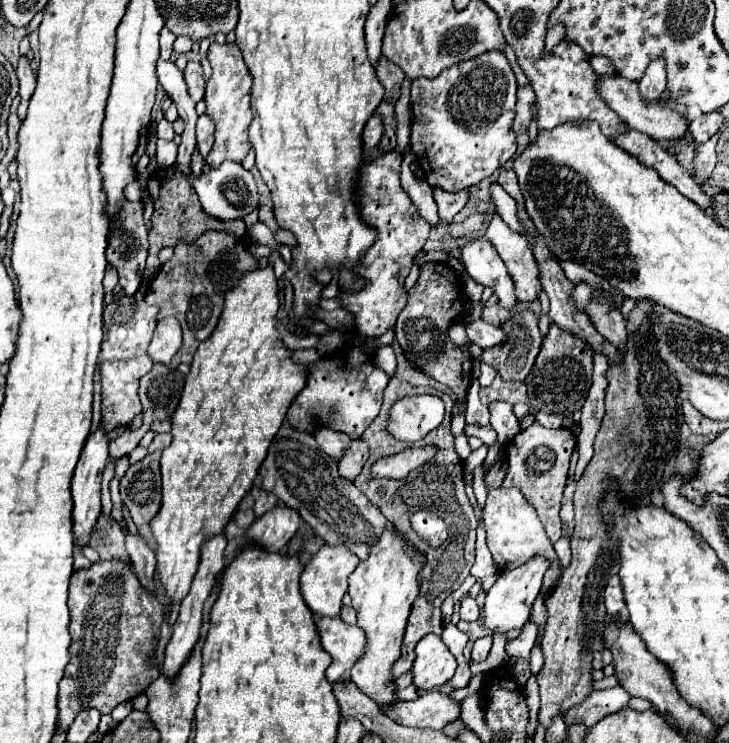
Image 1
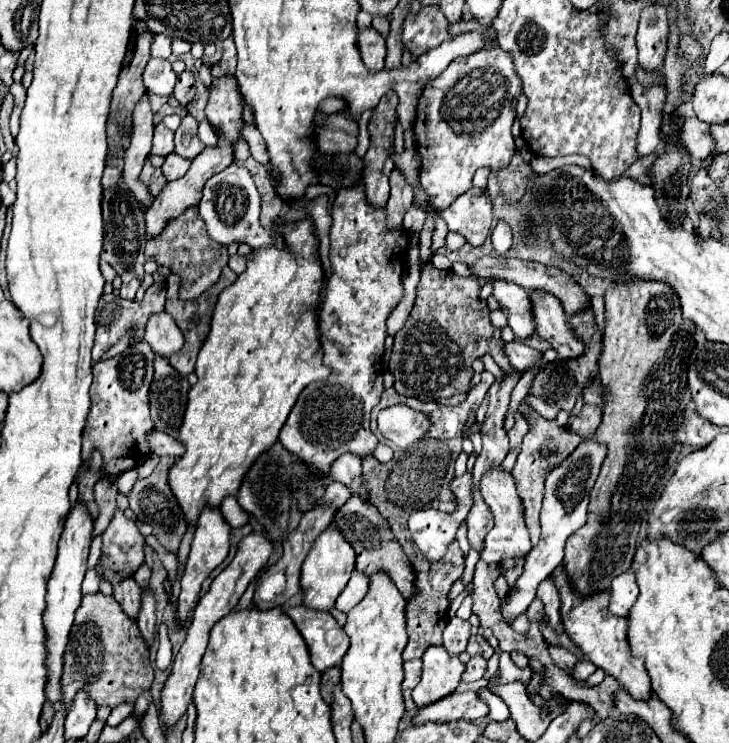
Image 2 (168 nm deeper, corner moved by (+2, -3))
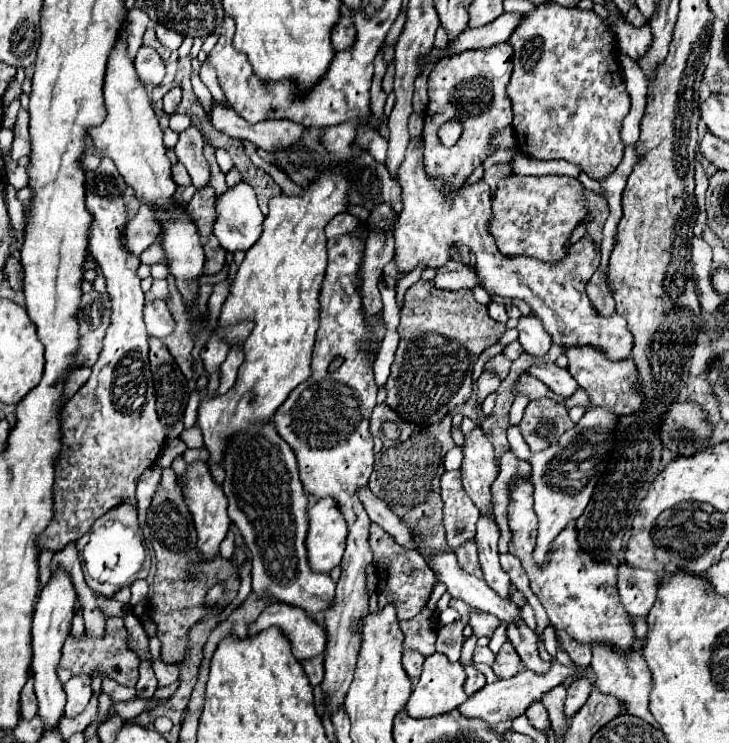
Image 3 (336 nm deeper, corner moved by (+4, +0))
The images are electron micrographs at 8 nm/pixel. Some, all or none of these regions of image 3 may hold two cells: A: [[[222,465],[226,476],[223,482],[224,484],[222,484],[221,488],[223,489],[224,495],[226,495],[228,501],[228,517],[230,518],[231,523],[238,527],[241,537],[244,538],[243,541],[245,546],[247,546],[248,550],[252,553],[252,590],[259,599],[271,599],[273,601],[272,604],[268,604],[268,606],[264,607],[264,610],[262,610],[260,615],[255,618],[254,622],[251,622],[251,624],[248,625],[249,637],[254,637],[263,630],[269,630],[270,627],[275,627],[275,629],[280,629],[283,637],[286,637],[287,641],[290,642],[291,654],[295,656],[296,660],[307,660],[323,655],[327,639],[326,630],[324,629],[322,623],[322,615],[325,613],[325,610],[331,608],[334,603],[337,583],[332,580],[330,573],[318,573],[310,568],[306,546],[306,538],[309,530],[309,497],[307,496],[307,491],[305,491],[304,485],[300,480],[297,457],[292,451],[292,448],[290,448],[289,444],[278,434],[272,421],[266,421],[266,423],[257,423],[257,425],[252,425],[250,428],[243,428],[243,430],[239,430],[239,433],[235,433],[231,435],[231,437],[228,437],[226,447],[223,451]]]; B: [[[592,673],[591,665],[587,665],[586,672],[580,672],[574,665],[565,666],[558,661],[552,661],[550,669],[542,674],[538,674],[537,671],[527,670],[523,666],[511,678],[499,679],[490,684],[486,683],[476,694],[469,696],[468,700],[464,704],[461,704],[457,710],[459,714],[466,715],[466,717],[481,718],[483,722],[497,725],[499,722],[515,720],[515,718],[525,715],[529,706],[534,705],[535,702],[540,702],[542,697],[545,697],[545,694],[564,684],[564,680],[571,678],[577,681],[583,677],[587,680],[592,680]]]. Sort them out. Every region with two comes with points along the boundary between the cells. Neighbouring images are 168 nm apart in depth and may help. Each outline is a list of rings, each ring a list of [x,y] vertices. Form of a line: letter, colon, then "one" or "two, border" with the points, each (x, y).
A: two, border (273, 601), (282, 601), (289, 605), (295, 605), (308, 616), (321, 622)
B: one

